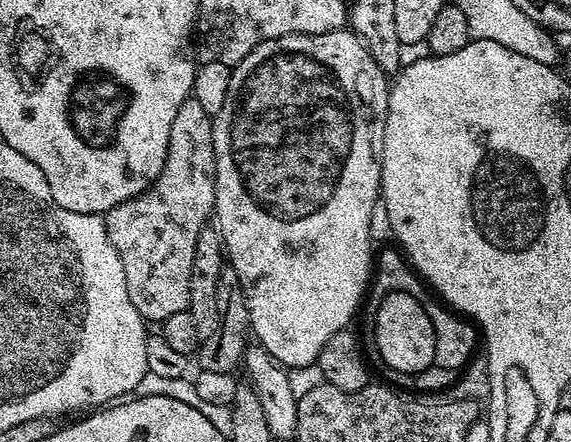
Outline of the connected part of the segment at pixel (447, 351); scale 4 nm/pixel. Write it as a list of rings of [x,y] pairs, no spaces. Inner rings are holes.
[[[384,247],[375,260],[375,271],[371,278],[365,308],[369,313],[376,313],[382,304],[383,298],[391,292],[405,292],[420,302],[431,318],[432,328],[435,330],[435,367],[421,372],[405,372],[395,370],[393,367],[382,365],[380,376],[387,384],[404,391],[419,394],[437,394],[446,391],[457,380],[458,373],[469,363],[476,353],[475,346],[479,344],[479,334],[476,327],[462,315],[451,311],[425,284],[422,277],[414,270],[408,259],[398,250]],[[455,370],[455,371],[454,371]]]

